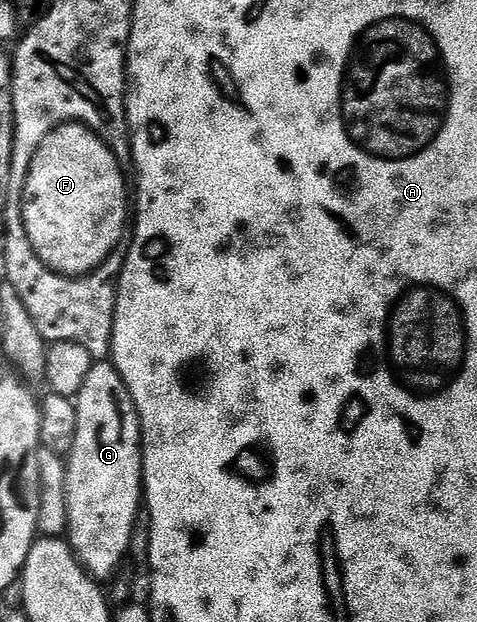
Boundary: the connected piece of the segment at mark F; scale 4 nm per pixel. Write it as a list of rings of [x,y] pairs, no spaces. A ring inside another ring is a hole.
[[[60,124],[43,138],[27,170],[21,191],[21,213],[25,233],[35,254],[52,272],[60,276],[85,276],[104,263],[127,232],[125,219],[131,216],[131,192],[125,189],[125,182],[127,176],[119,168],[115,154],[85,124]]]

